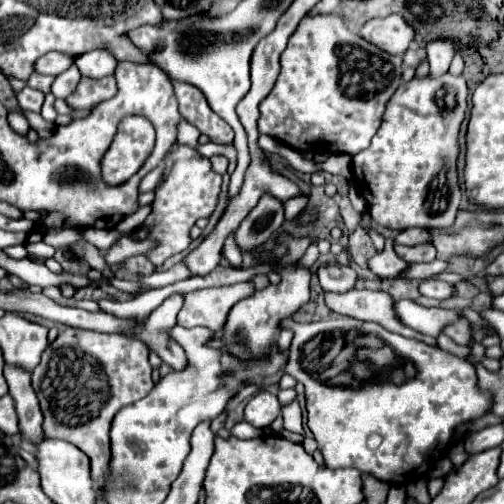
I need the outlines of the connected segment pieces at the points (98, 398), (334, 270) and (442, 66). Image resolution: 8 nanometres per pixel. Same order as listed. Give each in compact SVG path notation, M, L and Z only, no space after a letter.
M62 328L32 372L32 386L44 414L44 434L78 446L90 458L92 478L98 486L102 486L110 460L108 432L112 418L120 408L144 398L152 390L150 370L148 346L138 338Z
M326 264L318 268L320 284L326 292L348 292L354 288L358 274L350 266L338 266L338 264Z
M434 40L426 46L426 52L428 52L428 62L430 62L430 76L438 78L446 74L454 58L454 48L450 48L446 40Z

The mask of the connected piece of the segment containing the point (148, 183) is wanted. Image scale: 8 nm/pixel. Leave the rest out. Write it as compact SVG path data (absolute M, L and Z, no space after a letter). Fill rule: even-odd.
M160 164L158 168L154 168L152 172L148 172L146 176L144 176L144 180L142 180L142 184L140 184L140 188L142 188L142 192L148 192L148 190L154 190L156 186L158 186L158 182L160 182L160 178L162 178L162 172L164 172L164 166Z

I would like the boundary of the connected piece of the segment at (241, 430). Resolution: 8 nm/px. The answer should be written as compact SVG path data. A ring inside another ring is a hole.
M238 422L238 424L232 428L232 434L238 436L238 438L248 440L248 438L258 438L258 436L262 436L262 430L250 426L248 422Z

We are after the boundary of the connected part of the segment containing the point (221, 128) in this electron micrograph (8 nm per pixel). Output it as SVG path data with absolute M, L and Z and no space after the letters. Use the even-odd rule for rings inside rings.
M172 80L172 86L180 104L180 114L190 124L194 124L202 134L210 136L212 142L230 144L234 140L234 130L208 106L204 94L196 86L178 80Z

